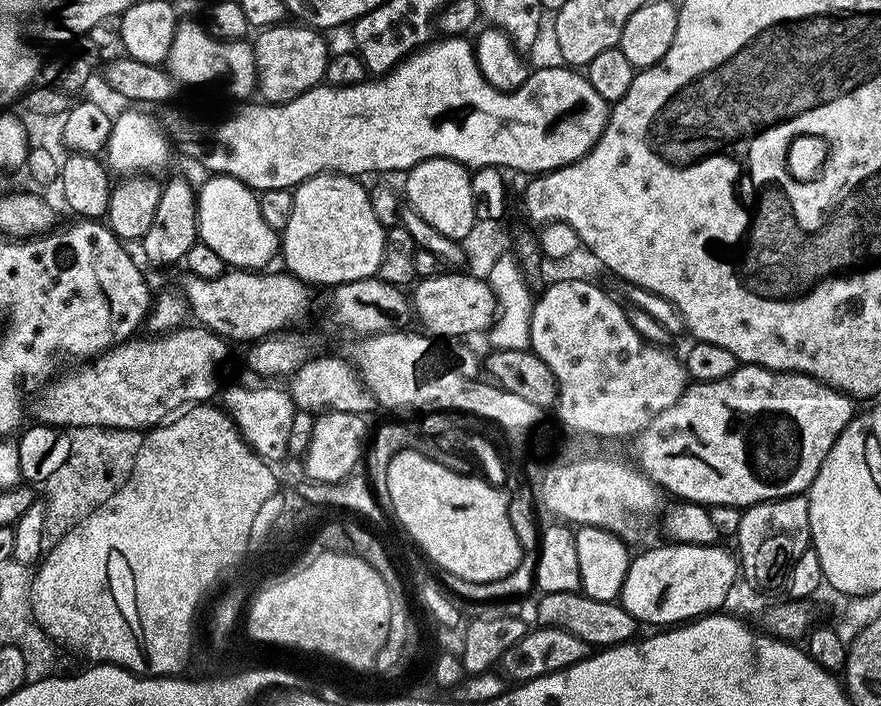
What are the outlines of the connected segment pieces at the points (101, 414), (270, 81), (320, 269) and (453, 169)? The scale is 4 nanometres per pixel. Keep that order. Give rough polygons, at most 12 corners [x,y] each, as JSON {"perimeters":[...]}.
{"perimeters":[[[133,338],[60,376],[42,424],[151,430],[219,393],[229,341]],[[300,22],[259,29],[258,92],[285,104],[324,80],[325,37]],[[359,179],[296,185],[283,267],[309,286],[376,276],[386,230]],[[436,156],[409,168],[407,207],[461,241],[477,218],[465,165]]]}

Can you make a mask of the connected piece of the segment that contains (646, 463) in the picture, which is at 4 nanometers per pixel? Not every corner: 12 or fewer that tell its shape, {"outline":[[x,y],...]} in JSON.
{"outline":[[744,364],[689,383],[634,464],[690,504],[807,493],[853,397]]}

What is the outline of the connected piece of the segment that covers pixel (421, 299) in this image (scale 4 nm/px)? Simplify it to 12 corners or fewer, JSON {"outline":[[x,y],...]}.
{"outline":[[444,270],[415,281],[410,308],[429,337],[487,333],[487,279]]}

